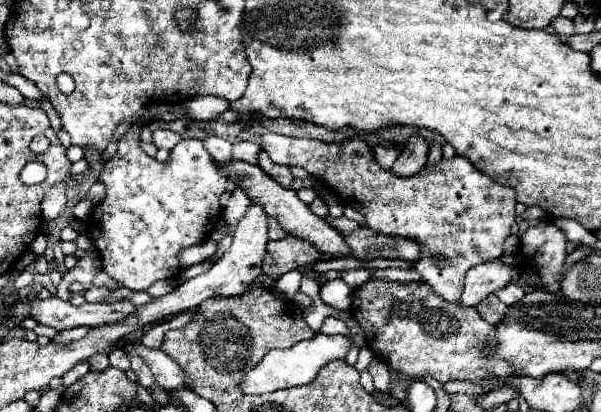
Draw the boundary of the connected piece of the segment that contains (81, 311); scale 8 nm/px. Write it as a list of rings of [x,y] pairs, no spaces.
[[[57,296],[47,300],[35,300],[31,308],[31,318],[37,324],[51,326],[55,330],[69,330],[77,326],[101,326],[123,320],[135,310],[135,304],[125,298],[113,304],[83,304],[75,306]]]

